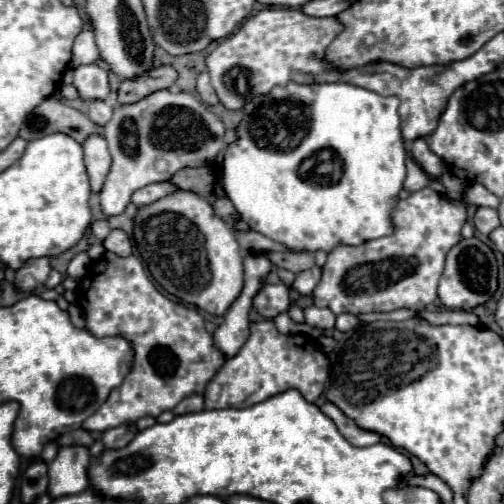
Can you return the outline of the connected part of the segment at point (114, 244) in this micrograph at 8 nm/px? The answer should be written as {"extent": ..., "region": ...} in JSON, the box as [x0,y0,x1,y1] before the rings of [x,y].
{"extent":[104,229,132,257],"region":[[[114,229],[114,231],[108,233],[108,237],[104,239],[104,247],[106,247],[106,251],[116,253],[120,257],[126,257],[126,255],[132,253],[130,237],[124,231],[120,231],[120,229]]]}

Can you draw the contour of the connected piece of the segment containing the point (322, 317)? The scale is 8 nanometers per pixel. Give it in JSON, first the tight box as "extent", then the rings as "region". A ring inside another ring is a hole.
{"extent":[304,307,336,331],"region":[[[308,307],[304,309],[304,317],[306,317],[306,325],[310,327],[316,327],[320,331],[330,331],[334,329],[334,321],[336,321],[336,315],[328,309],[320,309],[320,307]]]}

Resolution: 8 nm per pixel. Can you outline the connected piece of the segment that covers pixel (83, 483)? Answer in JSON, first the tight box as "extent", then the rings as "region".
{"extent":[48,445,90,497],"region":[[[84,445],[60,447],[54,461],[48,463],[50,485],[48,493],[56,497],[76,495],[88,489],[86,467],[90,461],[90,449]]]}

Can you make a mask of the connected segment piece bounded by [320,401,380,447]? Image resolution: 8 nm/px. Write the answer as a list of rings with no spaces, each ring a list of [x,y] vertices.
[[[326,401],[326,403],[320,407],[320,411],[322,411],[324,415],[328,415],[328,417],[336,423],[338,431],[342,433],[342,437],[344,437],[348,443],[356,445],[356,447],[368,447],[368,445],[374,445],[374,443],[380,441],[380,435],[378,435],[378,433],[360,429],[360,427],[358,427],[352,419],[348,419],[334,403],[328,403],[328,401]]]

